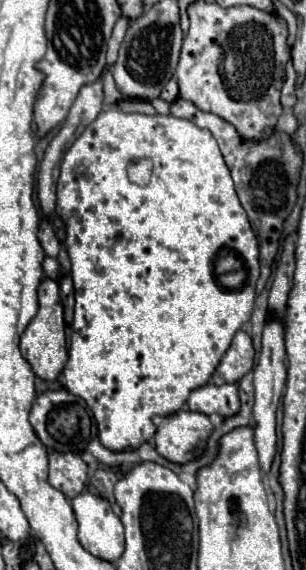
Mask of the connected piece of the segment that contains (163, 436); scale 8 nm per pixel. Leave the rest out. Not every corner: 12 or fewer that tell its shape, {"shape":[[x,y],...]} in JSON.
{"shape":[[202,412],[156,416],[152,444],[170,462],[188,462],[212,432]]}

